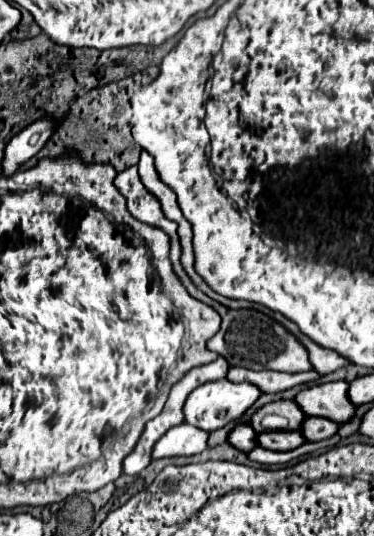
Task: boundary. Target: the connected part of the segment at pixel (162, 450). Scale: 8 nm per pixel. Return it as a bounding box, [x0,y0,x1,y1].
[153,424,209,458]

